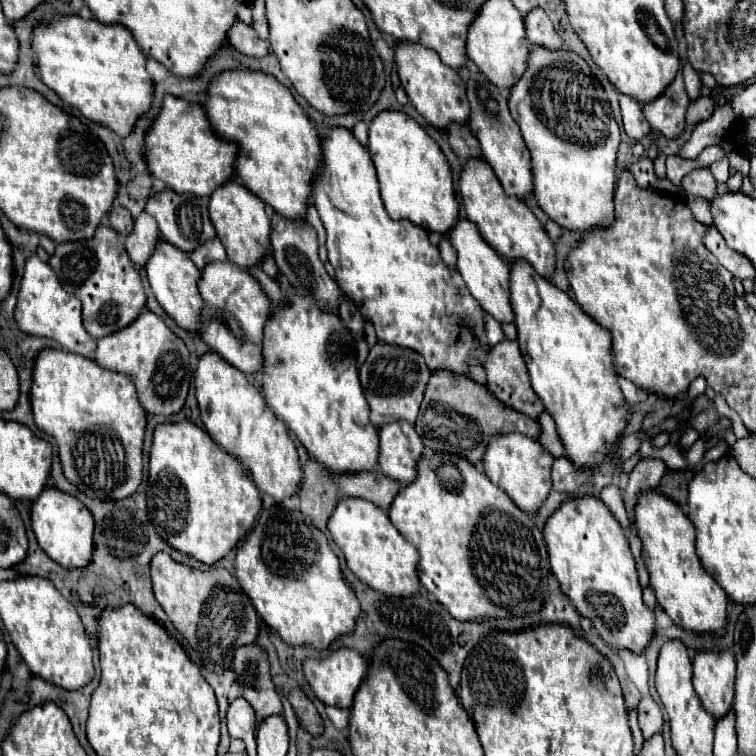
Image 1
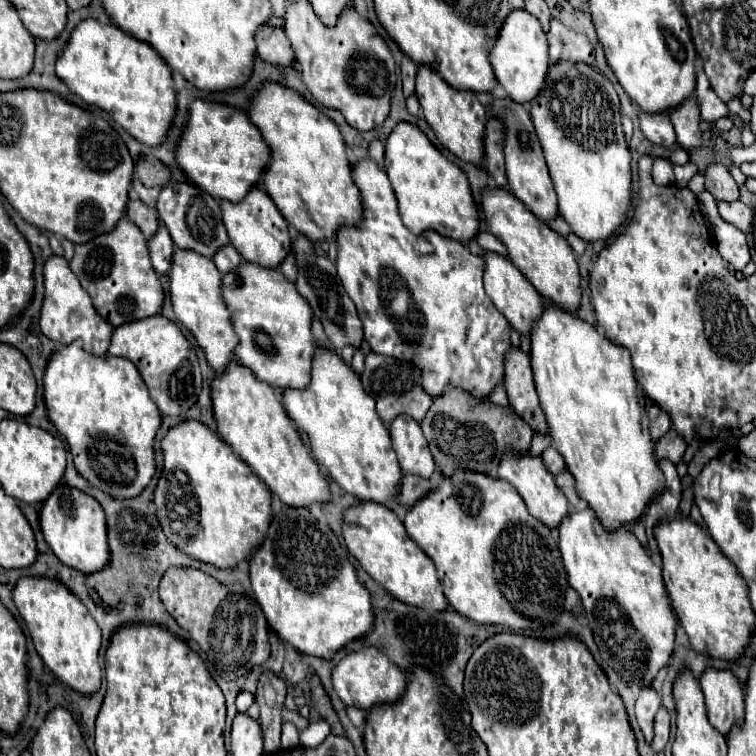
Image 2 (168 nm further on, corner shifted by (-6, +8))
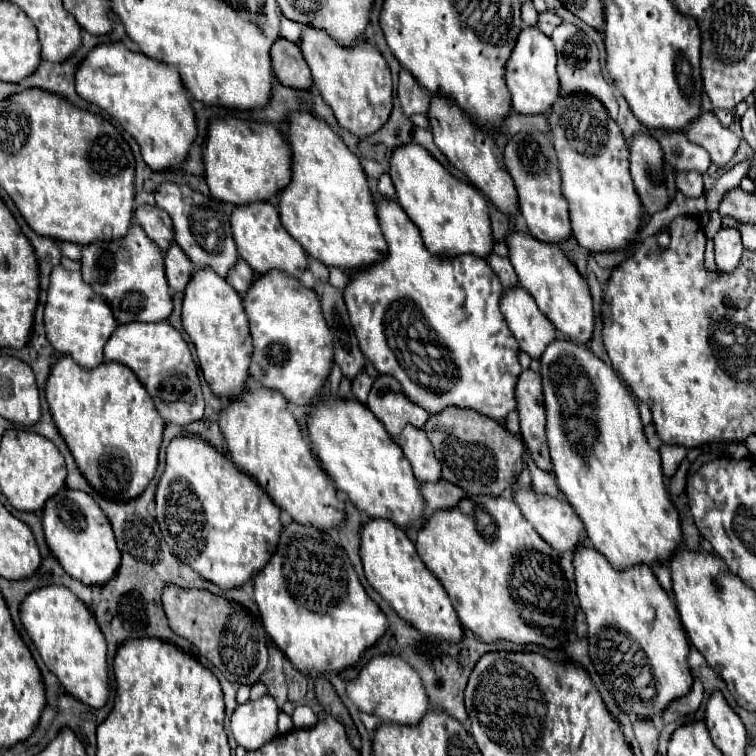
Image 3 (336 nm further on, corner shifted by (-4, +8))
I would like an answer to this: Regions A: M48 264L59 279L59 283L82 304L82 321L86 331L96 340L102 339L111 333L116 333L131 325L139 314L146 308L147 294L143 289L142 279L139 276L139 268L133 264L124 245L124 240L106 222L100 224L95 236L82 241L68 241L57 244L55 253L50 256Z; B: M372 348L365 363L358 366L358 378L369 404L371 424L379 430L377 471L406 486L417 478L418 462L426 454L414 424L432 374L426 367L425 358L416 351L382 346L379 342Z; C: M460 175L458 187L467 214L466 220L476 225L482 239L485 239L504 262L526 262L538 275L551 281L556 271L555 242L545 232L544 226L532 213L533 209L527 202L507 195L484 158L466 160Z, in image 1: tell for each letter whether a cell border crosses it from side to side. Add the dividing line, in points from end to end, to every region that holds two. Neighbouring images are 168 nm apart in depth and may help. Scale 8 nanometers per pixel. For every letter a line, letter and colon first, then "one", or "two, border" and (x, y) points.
A: one
B: two, border (413, 424), (400, 418), (387, 422), (378, 428)
C: one

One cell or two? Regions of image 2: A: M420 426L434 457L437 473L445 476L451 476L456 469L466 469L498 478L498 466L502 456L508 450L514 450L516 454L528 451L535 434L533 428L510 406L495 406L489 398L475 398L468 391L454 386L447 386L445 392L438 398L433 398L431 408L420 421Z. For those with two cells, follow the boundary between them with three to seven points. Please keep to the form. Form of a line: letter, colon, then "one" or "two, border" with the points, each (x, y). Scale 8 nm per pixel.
A: one

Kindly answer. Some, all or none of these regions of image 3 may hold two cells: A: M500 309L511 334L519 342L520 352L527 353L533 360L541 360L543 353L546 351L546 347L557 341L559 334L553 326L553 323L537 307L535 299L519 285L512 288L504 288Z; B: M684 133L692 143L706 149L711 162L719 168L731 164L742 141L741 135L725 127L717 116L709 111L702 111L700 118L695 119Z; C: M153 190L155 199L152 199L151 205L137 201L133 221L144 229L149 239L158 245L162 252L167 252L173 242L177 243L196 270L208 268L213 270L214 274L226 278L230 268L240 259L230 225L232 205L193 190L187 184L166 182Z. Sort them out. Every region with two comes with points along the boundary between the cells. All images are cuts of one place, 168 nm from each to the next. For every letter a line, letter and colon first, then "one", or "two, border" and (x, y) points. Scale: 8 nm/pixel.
A: one
B: one
C: two, border (152, 202), (163, 209), (172, 221), (174, 241)

